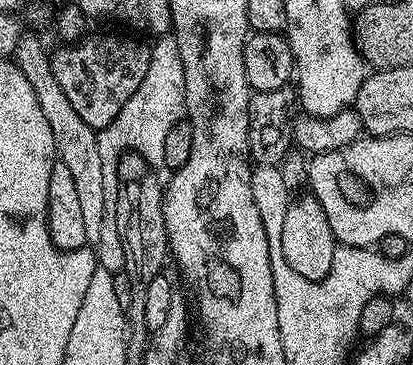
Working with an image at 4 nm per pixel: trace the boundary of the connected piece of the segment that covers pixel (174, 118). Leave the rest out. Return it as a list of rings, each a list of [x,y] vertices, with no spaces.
[[[167,33],[153,42],[148,73],[144,73],[144,81],[140,81],[136,93],[132,93],[132,97],[128,97],[128,102],[124,104],[124,109],[116,113],[116,121],[97,132],[104,175],[104,209],[108,212],[103,219],[104,232],[96,244],[97,266],[115,273],[127,266],[126,243],[122,239],[121,230],[115,229],[115,216],[110,214],[117,205],[117,167],[122,155],[134,152],[151,168],[161,168],[164,163],[164,140],[172,127],[182,121],[185,115],[184,65],[180,61],[179,42],[172,33]]]

